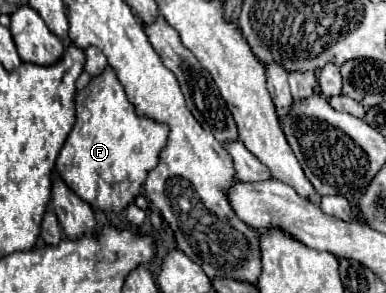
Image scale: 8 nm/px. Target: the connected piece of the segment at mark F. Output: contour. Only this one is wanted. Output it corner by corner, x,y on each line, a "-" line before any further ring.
112,66
76,94
76,116
86,116
88,120
80,118
74,124
56,158
56,172
90,206
120,212
140,194
148,172
158,164
168,126
136,114

